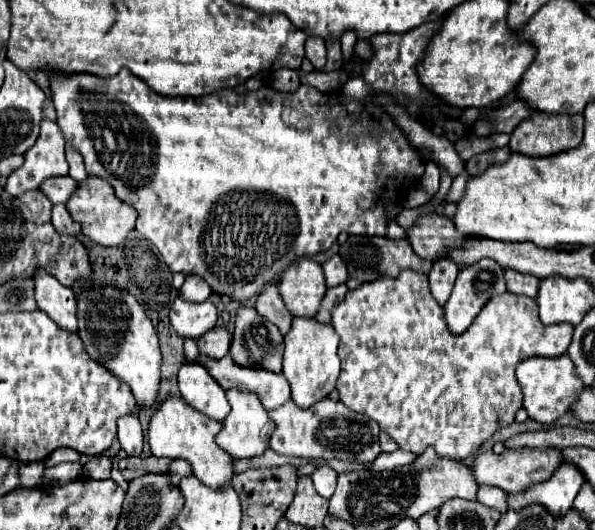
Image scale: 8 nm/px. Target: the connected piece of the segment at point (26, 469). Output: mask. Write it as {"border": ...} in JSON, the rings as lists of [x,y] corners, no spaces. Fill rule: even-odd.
{"border":[[[30,462],[30,464],[20,464],[18,468],[18,480],[20,486],[18,488],[36,488],[42,482],[46,482],[46,478],[42,476],[46,470],[44,462]]]}

